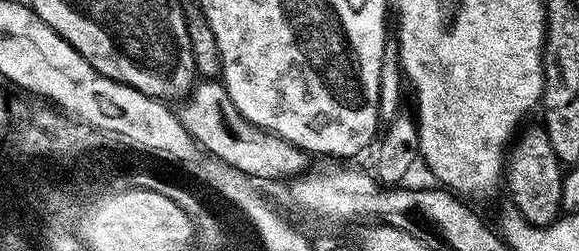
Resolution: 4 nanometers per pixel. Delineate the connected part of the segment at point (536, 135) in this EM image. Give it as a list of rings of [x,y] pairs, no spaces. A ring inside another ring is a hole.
[[[544,127],[527,128],[512,141],[508,149],[503,169],[503,184],[504,187],[509,187],[509,196],[513,199],[512,207],[525,219],[526,224],[531,224],[535,228],[545,228],[558,219],[562,211],[563,165],[558,160],[555,150],[551,150],[551,142]]]

